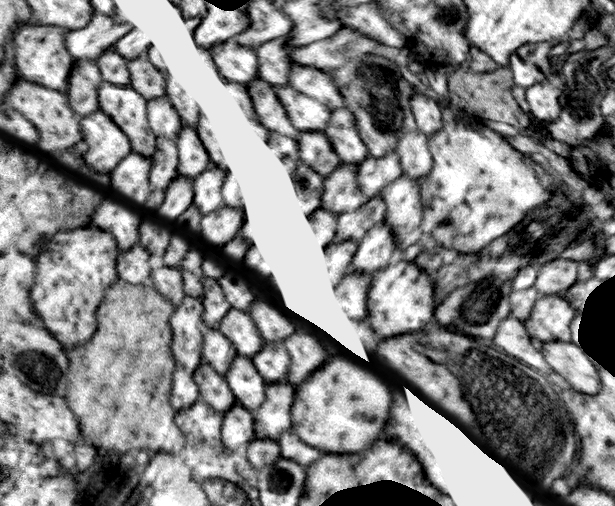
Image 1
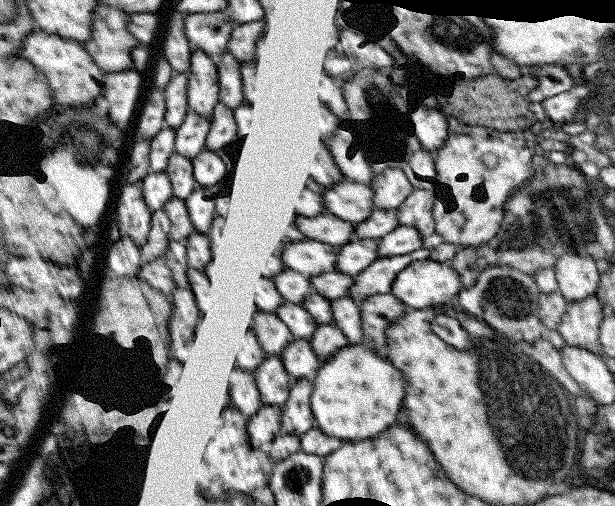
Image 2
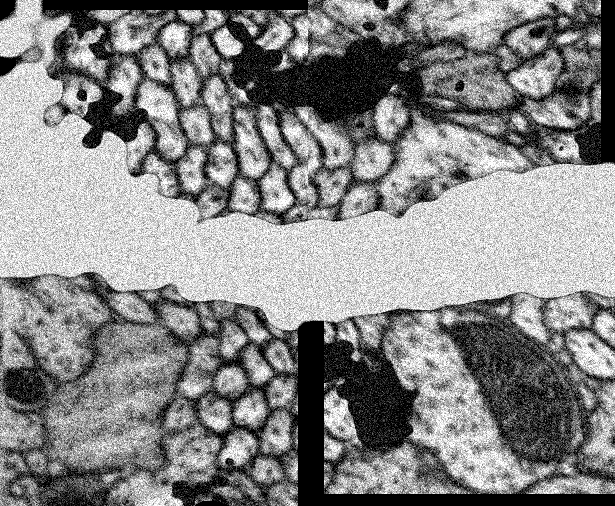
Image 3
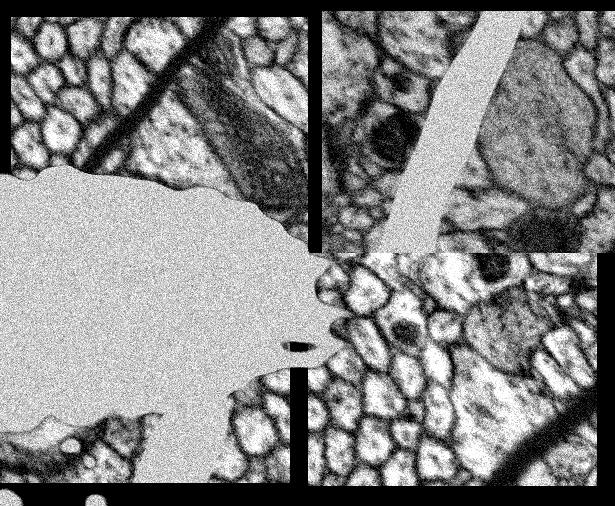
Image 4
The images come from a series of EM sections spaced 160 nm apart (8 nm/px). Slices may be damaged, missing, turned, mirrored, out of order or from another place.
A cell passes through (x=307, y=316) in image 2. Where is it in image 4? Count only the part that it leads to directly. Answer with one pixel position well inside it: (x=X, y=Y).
(x=47, y=80)

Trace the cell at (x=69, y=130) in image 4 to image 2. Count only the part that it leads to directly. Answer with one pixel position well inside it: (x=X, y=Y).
(x=301, y=358)

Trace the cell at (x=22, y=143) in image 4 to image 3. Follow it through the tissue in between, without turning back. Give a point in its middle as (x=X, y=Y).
(x=253, y=411)

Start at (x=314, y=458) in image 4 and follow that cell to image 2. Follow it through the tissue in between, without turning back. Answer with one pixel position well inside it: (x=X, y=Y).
(x=201, y=207)

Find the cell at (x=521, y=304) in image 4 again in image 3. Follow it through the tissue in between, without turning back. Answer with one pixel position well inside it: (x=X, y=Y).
(x=475, y=82)

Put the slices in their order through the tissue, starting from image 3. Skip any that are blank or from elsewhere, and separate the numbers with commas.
3, 1, 2, 4

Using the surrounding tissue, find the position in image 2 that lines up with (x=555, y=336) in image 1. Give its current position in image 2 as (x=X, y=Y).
(x=576, y=348)

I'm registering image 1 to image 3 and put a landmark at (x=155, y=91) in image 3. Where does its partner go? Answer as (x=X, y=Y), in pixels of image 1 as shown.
(x=112, y=102)

